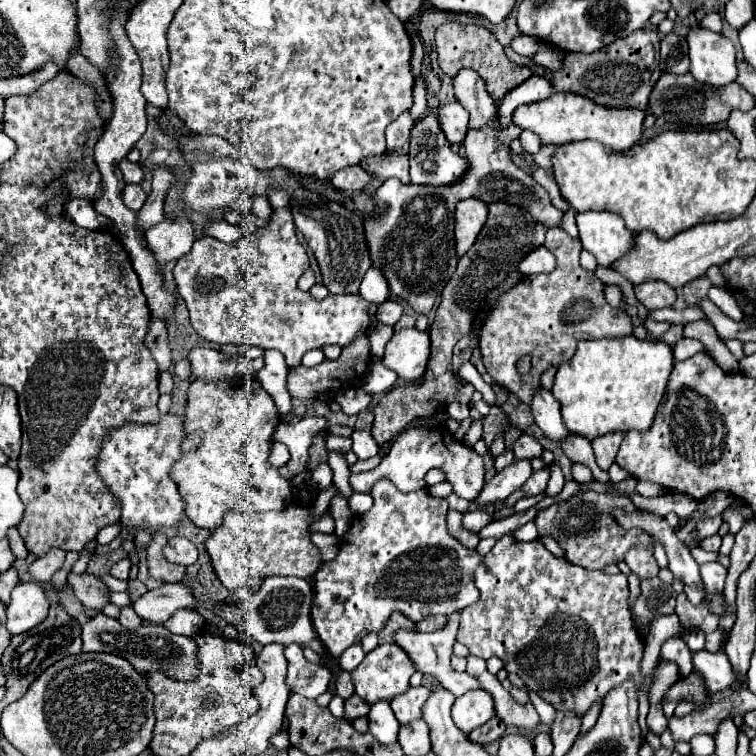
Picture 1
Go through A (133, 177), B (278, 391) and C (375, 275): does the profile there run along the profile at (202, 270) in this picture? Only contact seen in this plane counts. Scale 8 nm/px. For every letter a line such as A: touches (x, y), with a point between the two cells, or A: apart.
A: apart
B: touches (281, 353)
C: touches (367, 300)

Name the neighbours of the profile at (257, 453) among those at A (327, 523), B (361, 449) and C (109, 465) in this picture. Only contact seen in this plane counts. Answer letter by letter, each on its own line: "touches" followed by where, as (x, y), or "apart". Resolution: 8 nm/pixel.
A: apart
B: apart
C: touches (174, 464)

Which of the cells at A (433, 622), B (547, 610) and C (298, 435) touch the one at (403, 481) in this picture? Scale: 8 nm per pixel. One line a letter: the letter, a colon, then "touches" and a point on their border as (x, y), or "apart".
A: apart
B: apart
C: apart

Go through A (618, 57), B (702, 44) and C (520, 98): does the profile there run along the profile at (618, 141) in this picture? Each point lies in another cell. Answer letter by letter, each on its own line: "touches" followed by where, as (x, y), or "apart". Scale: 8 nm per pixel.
A: touches (599, 103)
B: apart
C: touches (529, 103)

